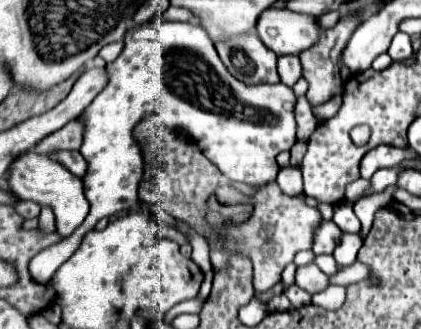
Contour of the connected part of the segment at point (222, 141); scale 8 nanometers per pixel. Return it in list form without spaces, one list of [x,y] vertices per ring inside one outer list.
[[[155,16],[149,20],[145,26],[151,26],[159,32],[155,42],[147,40],[131,40],[125,36],[125,48],[119,54],[117,60],[109,62],[105,66],[107,70],[107,84],[105,88],[95,96],[95,100],[79,114],[77,120],[83,124],[83,144],[79,152],[89,164],[89,170],[85,174],[85,196],[89,196],[91,202],[91,212],[83,220],[83,224],[67,238],[61,242],[43,248],[37,252],[31,262],[29,262],[29,274],[35,282],[45,284],[51,280],[53,272],[71,258],[71,254],[79,248],[83,236],[93,230],[95,222],[101,218],[107,218],[115,212],[135,208],[139,198],[137,198],[137,186],[141,180],[141,150],[133,138],[133,126],[141,120],[141,116],[155,112],[163,118],[163,122],[169,128],[179,128],[185,130],[201,148],[201,152],[219,166],[219,170],[229,178],[229,180],[239,180],[245,184],[251,184],[255,188],[261,188],[263,184],[275,180],[279,166],[275,162],[275,156],[283,150],[291,150],[295,144],[295,132],[297,132],[297,122],[295,122],[295,94],[289,86],[285,84],[259,84],[259,86],[245,86],[237,82],[223,66],[219,60],[219,54],[215,52],[213,42],[209,42],[209,36],[201,26],[189,24],[189,22],[167,22],[161,16]]]

